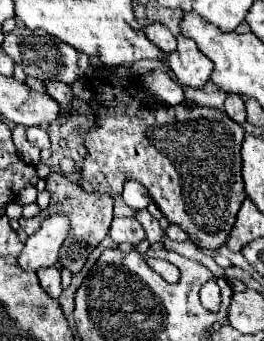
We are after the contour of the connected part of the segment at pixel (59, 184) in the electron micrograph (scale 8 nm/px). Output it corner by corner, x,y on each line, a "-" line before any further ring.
51,174
47,180
47,190
51,194
51,202
47,212
37,214
35,218
21,218
19,224
21,226
29,226
31,222
39,222
39,218
47,218
51,214
65,214
71,220
71,230
69,230
69,238
65,240
63,248
61,248
61,264
69,268
71,272
79,272
81,266
85,264
87,256
91,254
91,250
107,236
109,232
109,224
113,220
113,200
105,198
101,194
85,194
77,182
69,182
65,180
65,176
61,174

